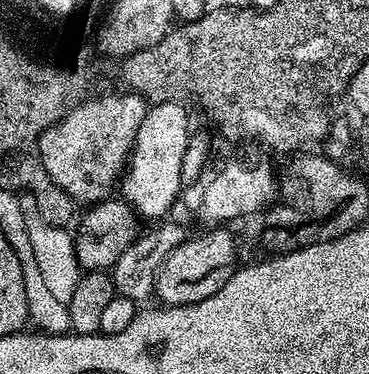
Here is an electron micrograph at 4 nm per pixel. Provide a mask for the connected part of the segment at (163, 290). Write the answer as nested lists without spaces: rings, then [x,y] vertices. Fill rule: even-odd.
[[[208,228],[205,234],[200,234],[197,238],[185,237],[184,242],[178,244],[178,248],[170,252],[170,256],[166,256],[156,277],[155,297],[160,298],[159,301],[166,306],[185,306],[198,300],[206,300],[206,296],[214,296],[214,292],[218,292],[218,288],[222,288],[222,284],[230,280],[232,271],[237,269],[237,266],[235,236],[228,231],[228,228]]]

